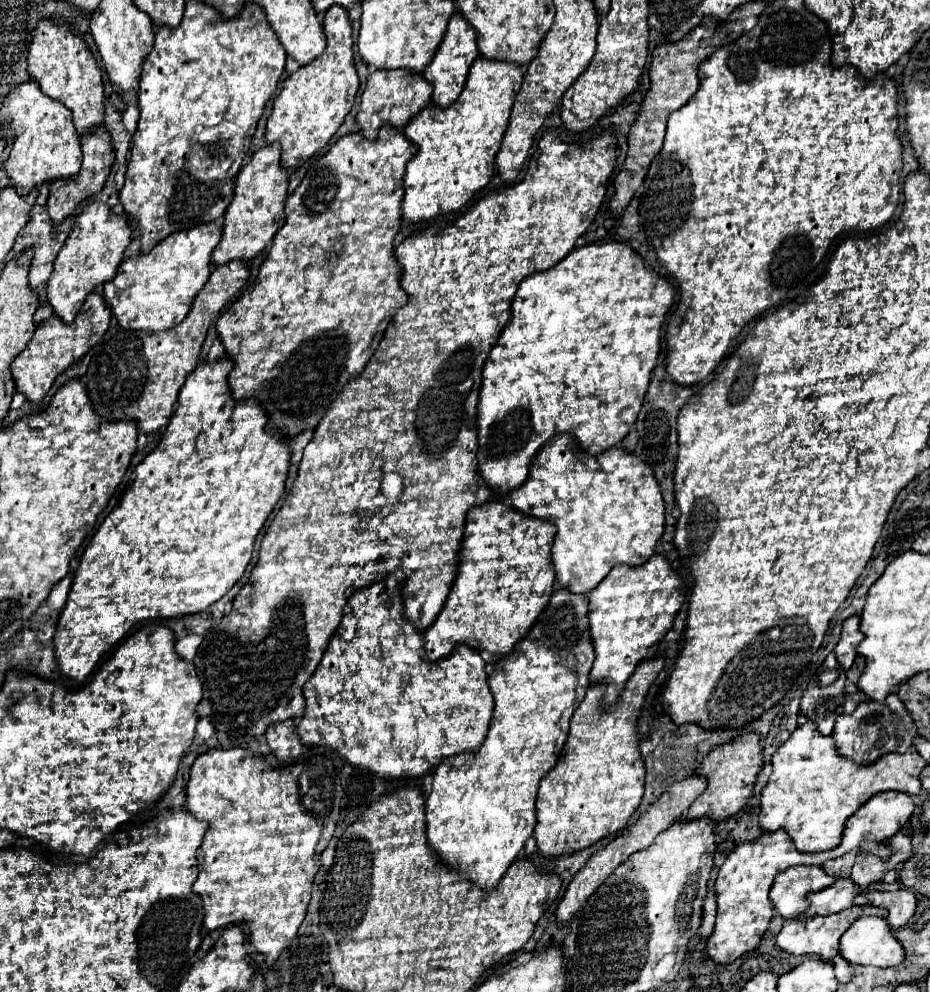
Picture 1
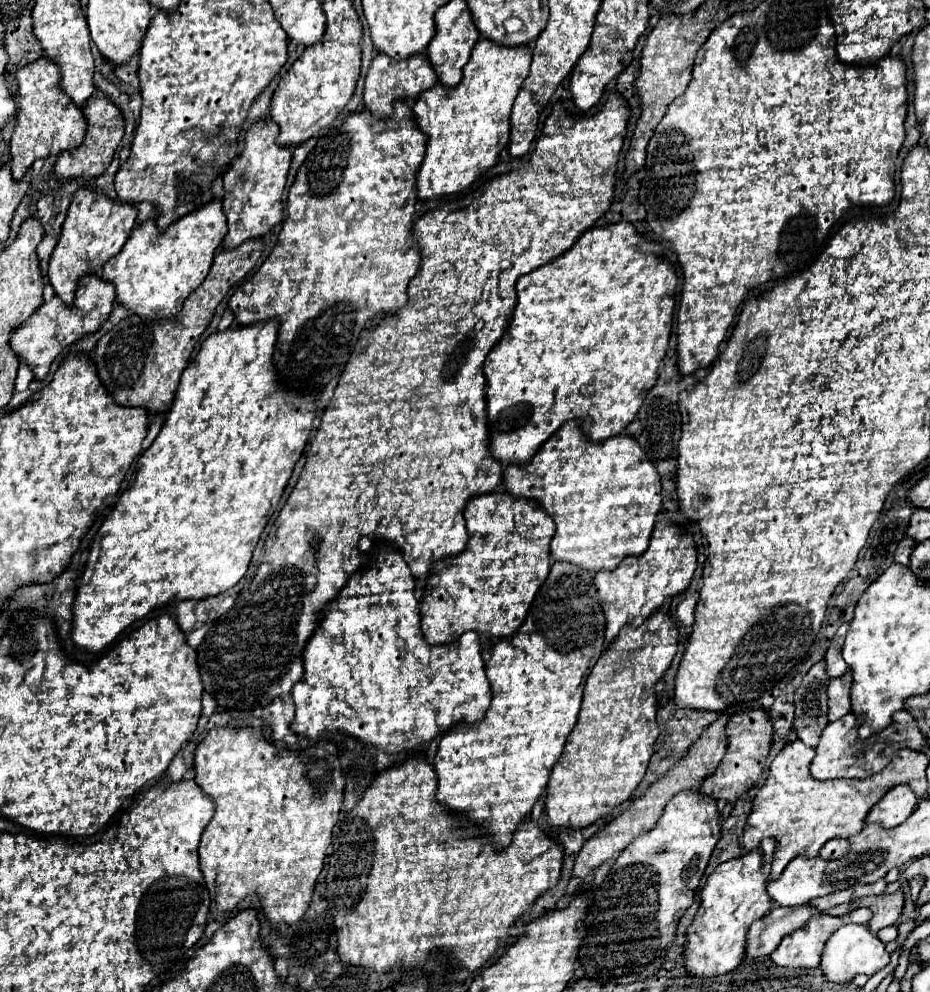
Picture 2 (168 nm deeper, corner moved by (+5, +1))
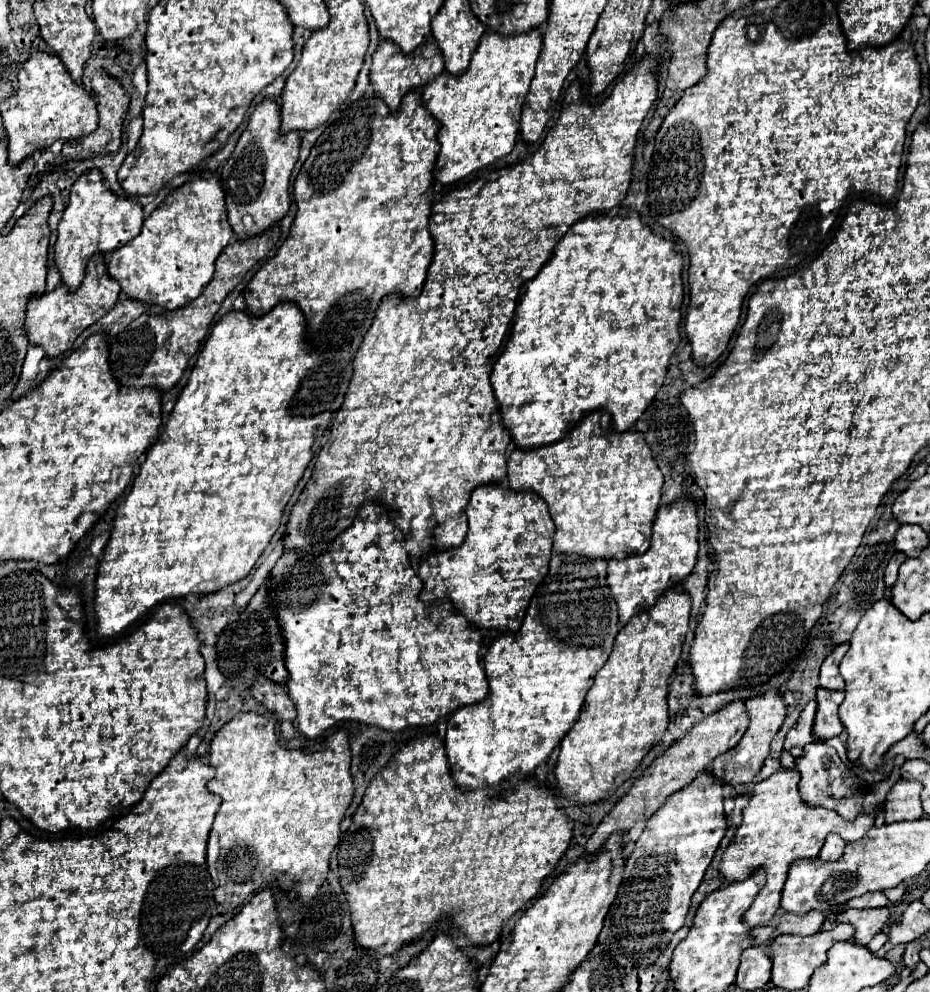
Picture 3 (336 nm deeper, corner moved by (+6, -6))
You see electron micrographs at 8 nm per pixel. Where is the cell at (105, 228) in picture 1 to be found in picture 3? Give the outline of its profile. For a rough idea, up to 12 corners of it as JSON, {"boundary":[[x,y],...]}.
{"boundary":[[82,174],[58,224],[54,262],[70,292],[94,254],[138,236],[140,202]]}

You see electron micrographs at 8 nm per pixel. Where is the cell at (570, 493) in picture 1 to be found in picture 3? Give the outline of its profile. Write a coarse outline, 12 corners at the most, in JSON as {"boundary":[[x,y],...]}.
{"boundary":[[584,416],[508,482],[556,524],[554,550],[644,554],[664,476],[636,430]]}

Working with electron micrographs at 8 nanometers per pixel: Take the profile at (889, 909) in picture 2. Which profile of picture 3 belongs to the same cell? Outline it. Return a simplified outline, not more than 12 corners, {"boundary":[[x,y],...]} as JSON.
{"boundary":[[884,908],[846,910],[838,922],[856,928],[854,942],[866,946],[890,920]]}

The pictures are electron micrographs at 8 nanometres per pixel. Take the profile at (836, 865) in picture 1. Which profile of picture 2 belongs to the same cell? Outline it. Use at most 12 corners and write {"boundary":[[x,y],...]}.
{"boundary":[[831,839],[823,845],[821,859],[841,859],[849,853],[847,839]]}

